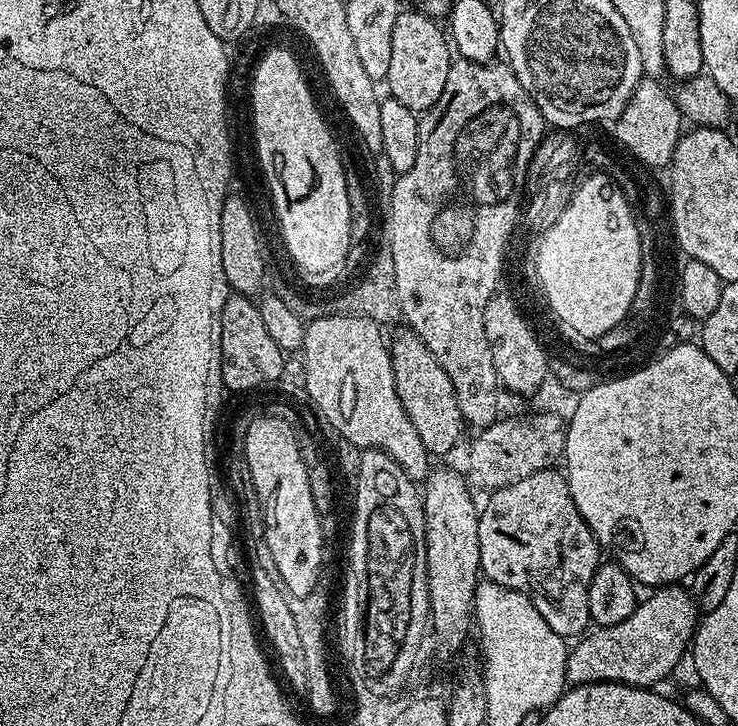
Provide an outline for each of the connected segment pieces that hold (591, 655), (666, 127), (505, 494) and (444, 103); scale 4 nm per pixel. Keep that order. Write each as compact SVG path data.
M660 586L653 592L656 592L653 596L645 600L643 597L637 603L630 618L614 622L614 626L593 627L571 645L566 662L569 685L603 682L653 689L656 683L667 681L673 675L678 660L689 651L696 634L698 609L687 587Z
M647 76L643 78L614 124L619 140L635 155L632 156L640 164L642 162L654 168L667 167L671 163L673 150L682 135L682 124L684 125L684 118L673 95L660 85L662 84L657 79Z
M555 467L543 468L510 486L497 488L489 495L492 497L479 509L478 554L483 579L521 592L523 596L530 598L530 602L534 602L538 614L542 614L542 618L550 622L550 630L554 630L554 634L576 638L590 624L590 578L594 578L594 570L602 563L602 549L590 526L582 518L578 506L574 506L567 475L563 471L556 471Z
M453 59L450 74L446 74L446 87L442 89L442 95L438 97L438 102L434 102L434 106L419 117L418 156L414 158L414 166L410 166L410 170L397 175L396 184L393 186L392 202L386 208L386 212L388 212L386 244L393 250L397 302L400 305L402 320L405 320L412 327L409 329L428 347L430 354L434 354L438 366L442 366L442 370L446 370L446 378L450 378L450 386L454 386L454 398L458 398L458 410L462 410L465 425L472 427L473 424L473 429L476 430L488 428L495 424L501 415L500 392L502 393L502 385L498 374L492 369L491 356L488 353L489 347L485 343L484 329L481 327L481 312L484 311L484 303L488 300L488 294L496 282L497 269L500 266L499 254L504 244L505 233L508 233L509 225L512 224L513 212L517 210L516 188L520 188L522 178L526 180L528 178L528 164L520 164L518 160L524 154L524 150L528 150L532 156L534 150L540 145L540 140L534 140L534 146L533 144L526 144L526 142L532 142L532 140L528 140L532 136L524 128L524 114L518 114L520 122L516 122L516 118L512 118L512 114L514 114L514 110L510 108L512 104L506 102L500 94L500 90L508 92L508 88L510 88L508 84L512 82L513 78L514 82L518 82L512 67L510 67L510 74L508 74L508 67L509 65L504 62L475 64L469 60Z

